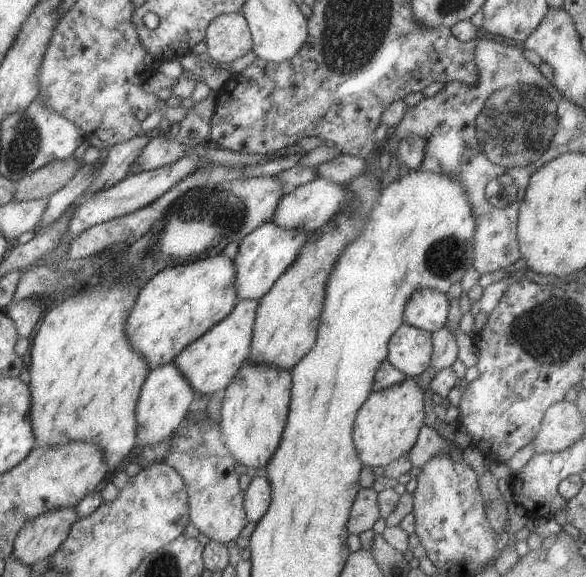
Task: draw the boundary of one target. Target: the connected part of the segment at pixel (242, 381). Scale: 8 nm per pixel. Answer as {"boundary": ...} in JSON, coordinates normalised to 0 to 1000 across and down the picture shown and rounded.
{"boundary":[[[416,629],[399,655],[399,664],[382,676],[377,698],[374,744],[381,771],[403,801],[451,821],[452,806],[469,785],[486,742],[495,698],[495,643],[449,629]]]}

